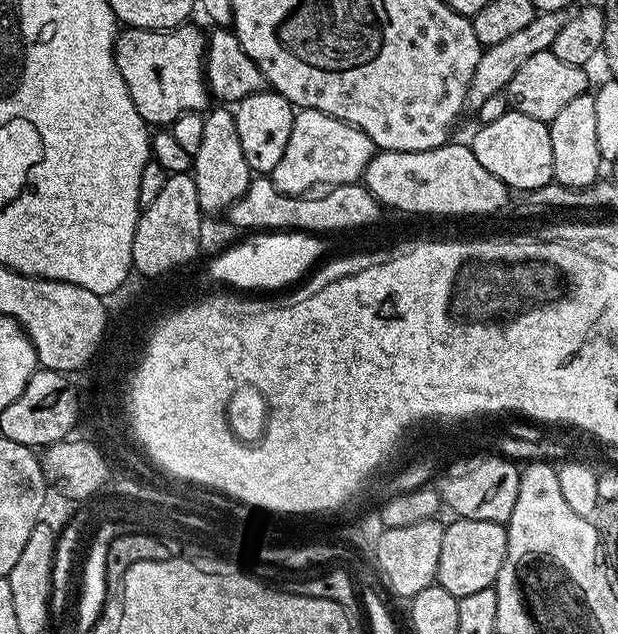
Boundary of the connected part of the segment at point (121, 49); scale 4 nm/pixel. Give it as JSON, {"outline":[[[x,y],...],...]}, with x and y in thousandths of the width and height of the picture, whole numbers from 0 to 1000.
{"outline":[[[312,38],[286,41],[282,47],[202,44],[191,52],[183,87],[193,120],[199,120],[199,132],[206,132],[225,183],[243,200],[272,200],[290,183],[330,175],[340,166],[341,150],[332,134],[333,65],[333,55],[325,55]]]}

